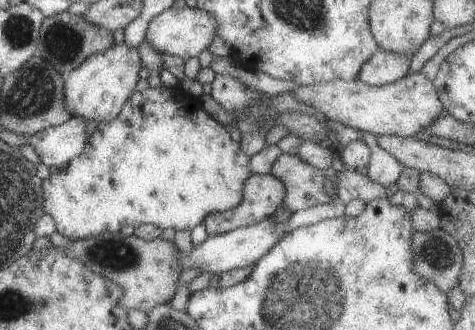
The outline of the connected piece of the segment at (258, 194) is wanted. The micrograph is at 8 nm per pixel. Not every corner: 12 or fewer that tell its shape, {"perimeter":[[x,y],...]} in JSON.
{"perimeter":[[271,174],[245,180],[239,206],[204,218],[220,235],[270,218],[286,188]]}

